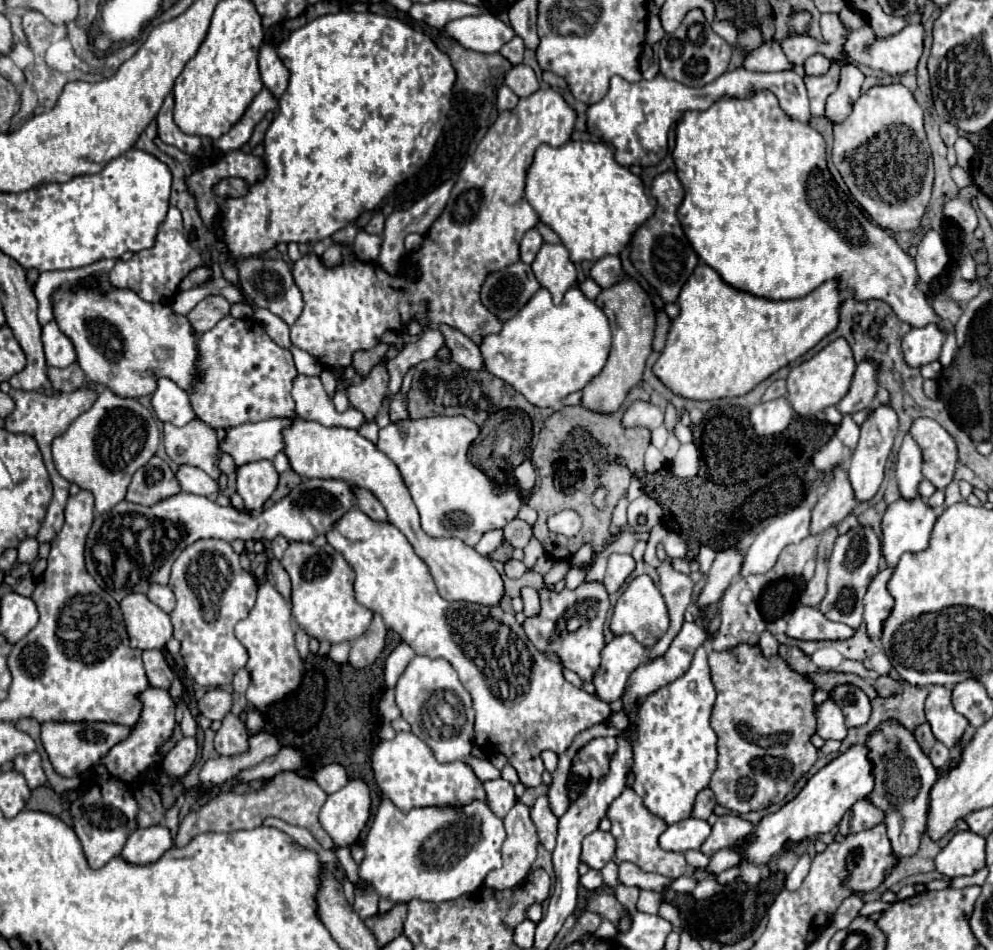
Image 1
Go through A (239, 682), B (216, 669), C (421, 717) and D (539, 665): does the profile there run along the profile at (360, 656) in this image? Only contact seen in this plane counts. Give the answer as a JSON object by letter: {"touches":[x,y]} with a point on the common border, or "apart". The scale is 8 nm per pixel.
{"A":"apart","B":"apart","C":"apart","D":{"touches":[382,620]}}

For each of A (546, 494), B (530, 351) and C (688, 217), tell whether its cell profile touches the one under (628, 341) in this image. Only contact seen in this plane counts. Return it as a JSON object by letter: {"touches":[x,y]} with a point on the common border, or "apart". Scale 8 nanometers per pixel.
{"A":{"touches":[598,412]},"B":{"touches":[611,345]},"C":"apart"}

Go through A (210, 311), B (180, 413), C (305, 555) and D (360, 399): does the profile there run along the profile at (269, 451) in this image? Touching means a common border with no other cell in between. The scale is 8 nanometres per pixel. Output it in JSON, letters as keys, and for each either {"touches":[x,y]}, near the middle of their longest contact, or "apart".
{"A":"apart","B":"apart","C":"apart","D":"apart"}

